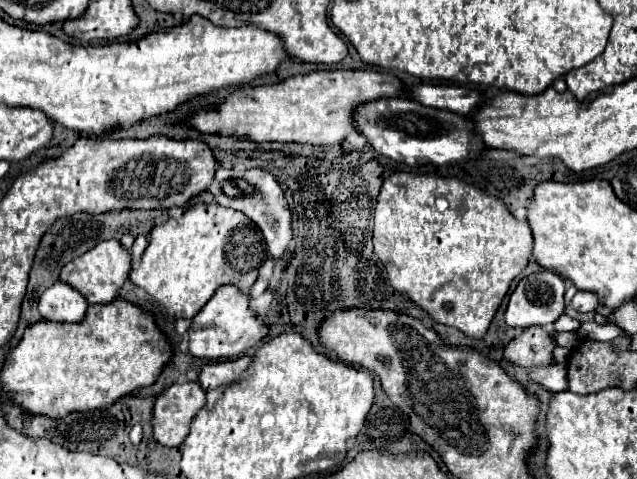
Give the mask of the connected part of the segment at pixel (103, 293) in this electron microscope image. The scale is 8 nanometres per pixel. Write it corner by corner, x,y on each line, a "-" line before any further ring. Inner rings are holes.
112,238
100,242
86,254
68,262
60,270
60,282
74,286
74,290
78,290
88,300
88,304
108,304
114,300
116,290
126,282
128,272
130,272
130,254
120,246
116,238

